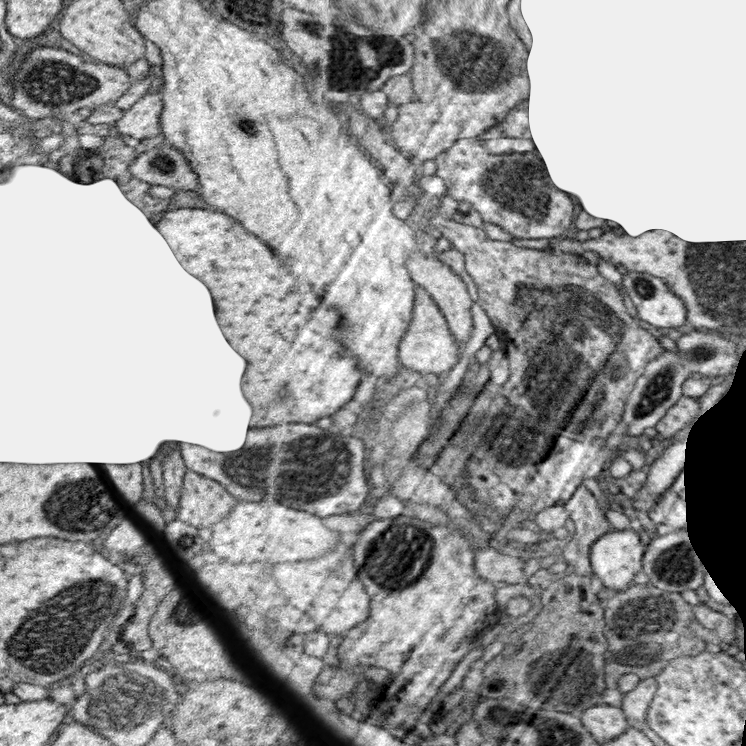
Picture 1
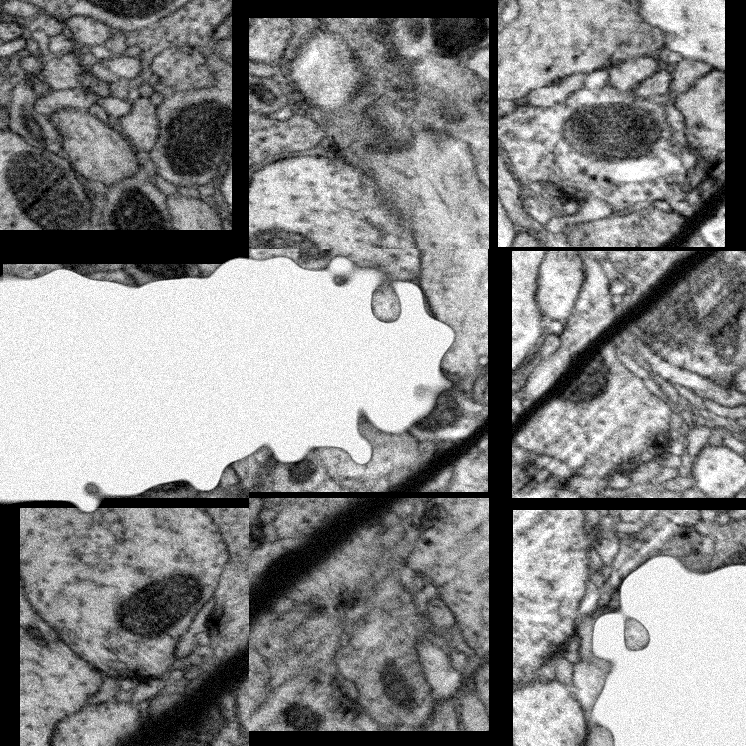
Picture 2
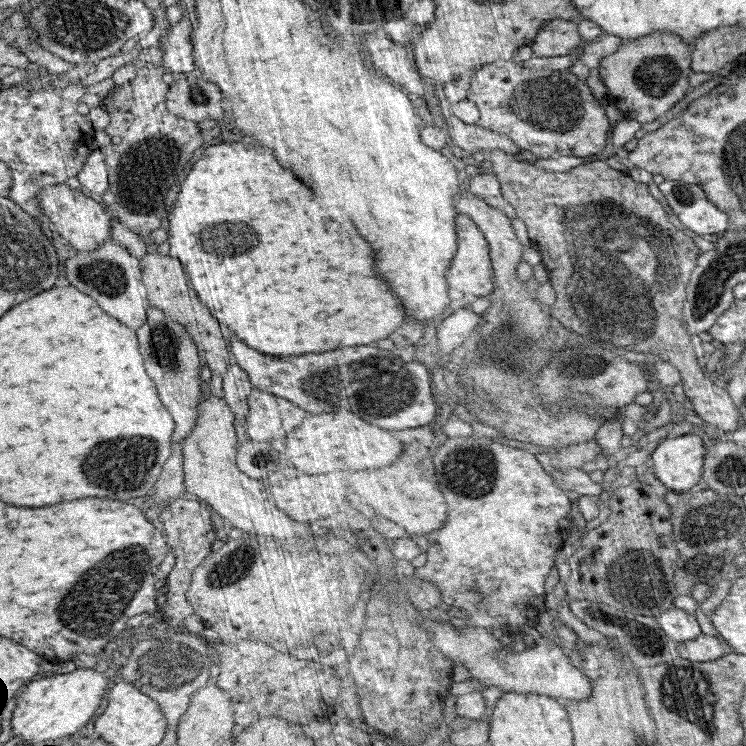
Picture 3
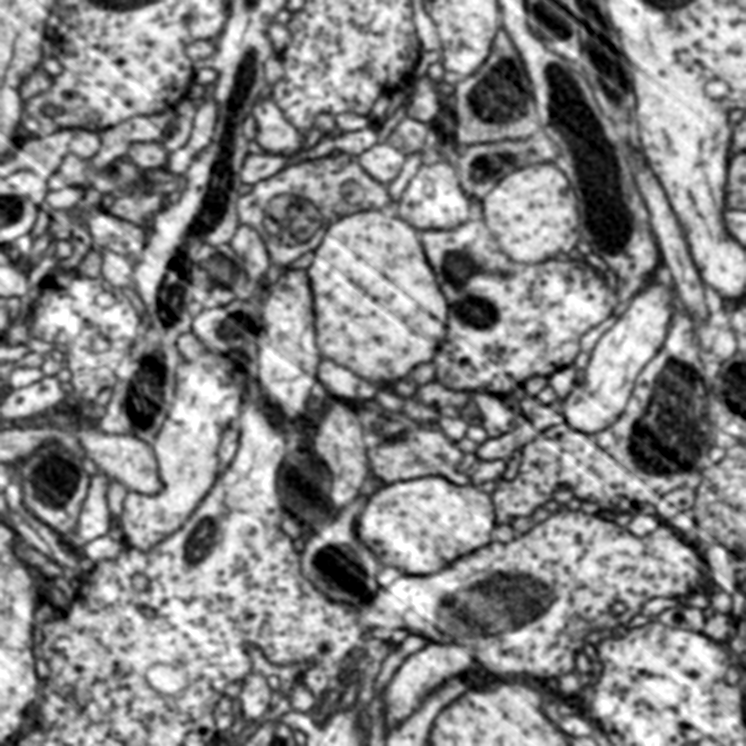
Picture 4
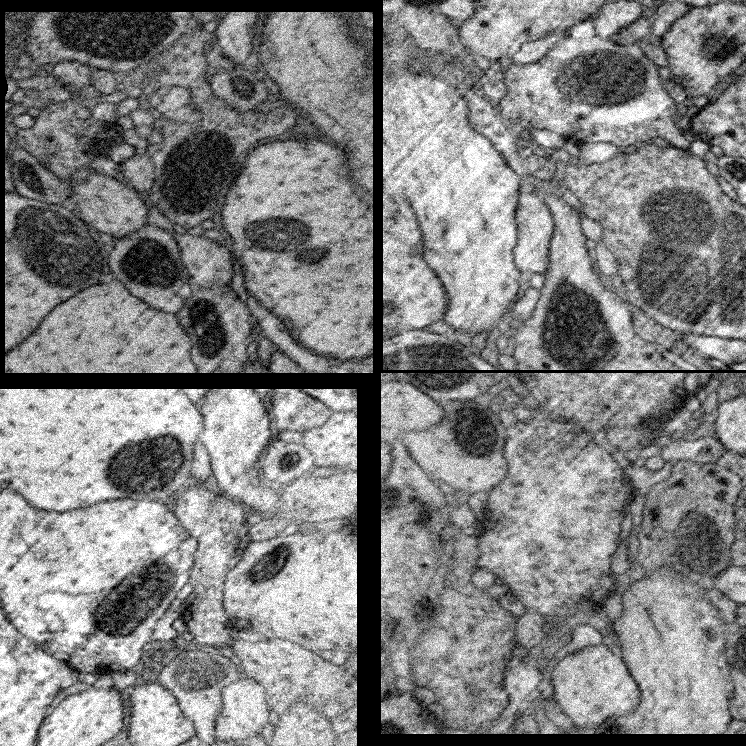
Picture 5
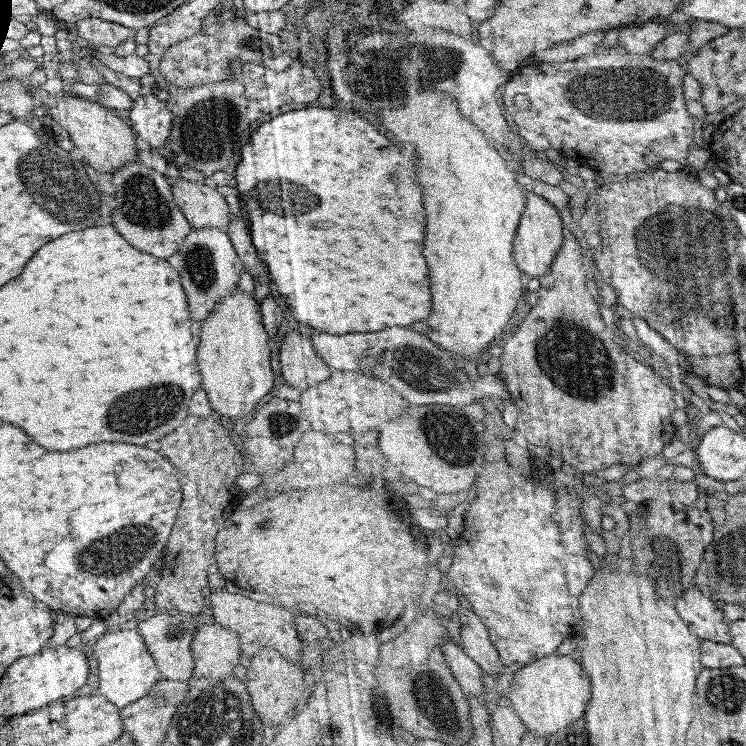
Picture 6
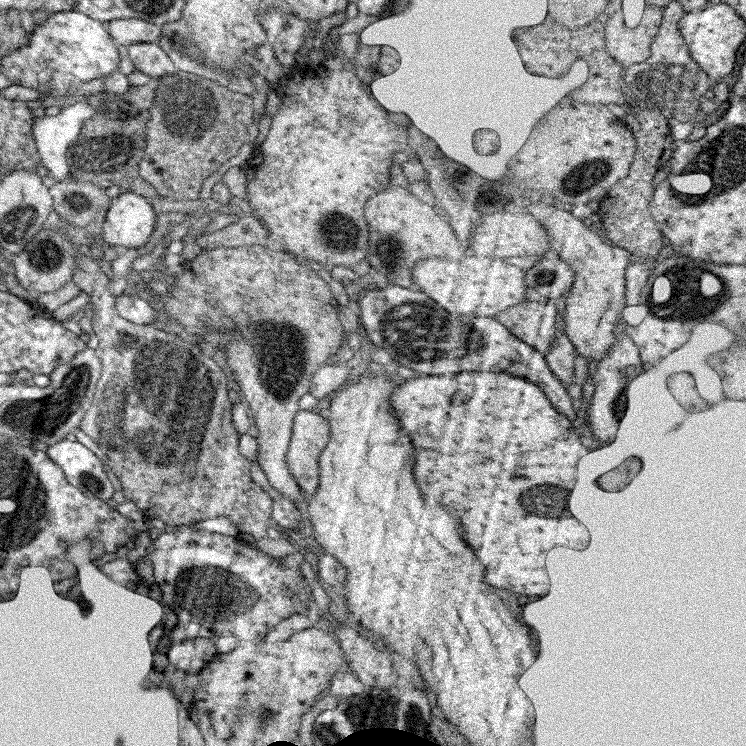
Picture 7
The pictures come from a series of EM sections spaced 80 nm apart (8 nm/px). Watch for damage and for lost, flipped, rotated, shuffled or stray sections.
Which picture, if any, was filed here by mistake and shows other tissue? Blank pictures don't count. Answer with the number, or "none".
4

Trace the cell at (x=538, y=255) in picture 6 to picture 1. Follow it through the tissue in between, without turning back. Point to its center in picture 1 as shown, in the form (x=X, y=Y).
(x=430, y=346)

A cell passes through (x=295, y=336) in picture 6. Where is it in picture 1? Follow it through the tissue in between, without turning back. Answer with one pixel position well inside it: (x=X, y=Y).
(x=201, y=502)

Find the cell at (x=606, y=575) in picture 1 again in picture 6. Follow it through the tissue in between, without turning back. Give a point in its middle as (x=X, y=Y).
(x=725, y=455)

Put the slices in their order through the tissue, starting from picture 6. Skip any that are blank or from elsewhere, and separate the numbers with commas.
6, 2, 5, 7, 3, 1

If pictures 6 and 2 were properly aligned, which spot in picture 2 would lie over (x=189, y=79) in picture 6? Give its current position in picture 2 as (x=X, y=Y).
(x=178, y=85)

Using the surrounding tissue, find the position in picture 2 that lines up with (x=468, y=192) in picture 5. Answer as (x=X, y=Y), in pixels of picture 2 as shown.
(x=473, y=247)

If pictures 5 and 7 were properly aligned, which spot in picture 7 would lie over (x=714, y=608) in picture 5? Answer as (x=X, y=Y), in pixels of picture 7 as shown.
(x=180, y=45)

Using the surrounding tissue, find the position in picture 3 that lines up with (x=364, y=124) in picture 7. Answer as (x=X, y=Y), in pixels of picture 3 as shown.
(x=460, y=586)

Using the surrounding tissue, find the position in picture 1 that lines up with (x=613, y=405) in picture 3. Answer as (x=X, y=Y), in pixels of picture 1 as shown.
(x=559, y=493)

